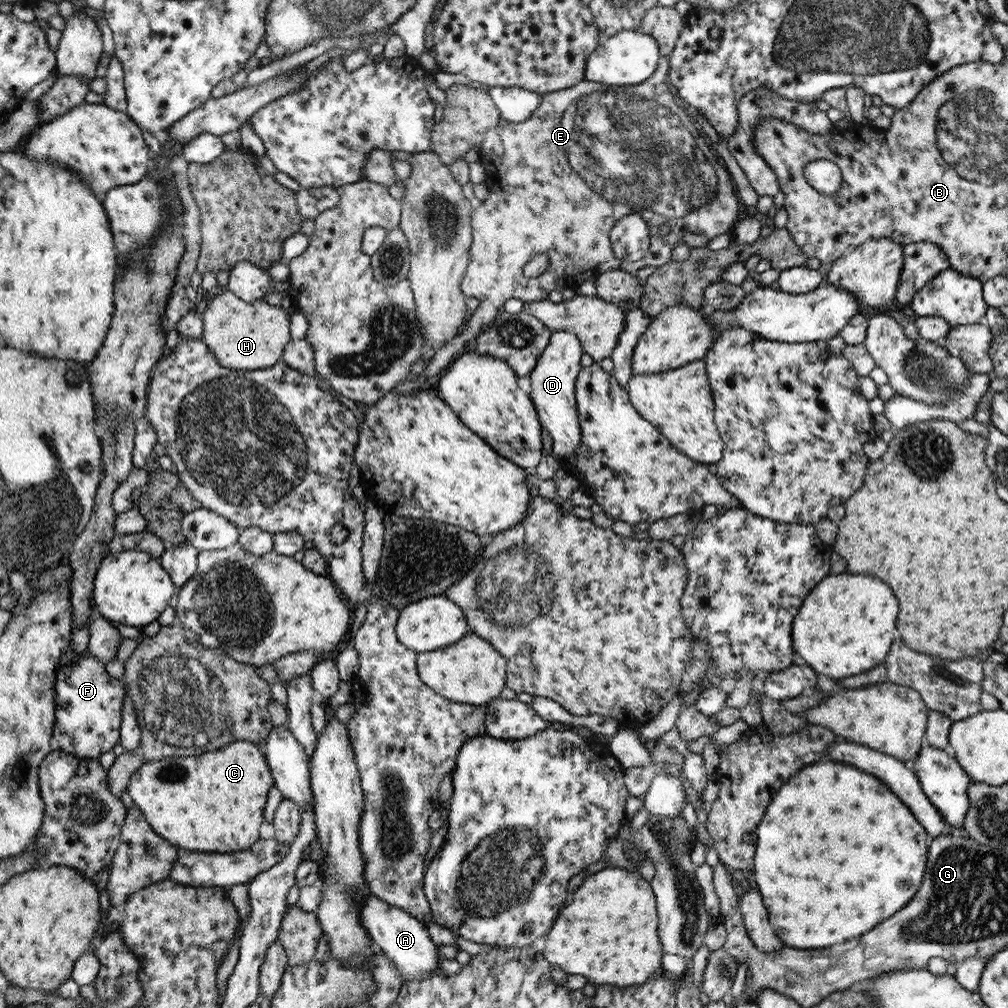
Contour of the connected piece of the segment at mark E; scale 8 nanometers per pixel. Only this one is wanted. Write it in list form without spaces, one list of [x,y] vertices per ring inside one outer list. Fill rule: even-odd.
[[[667,56],[660,58],[658,68],[654,71],[654,74],[650,78],[646,79],[640,86],[616,86],[616,85],[602,85],[596,82],[588,81],[586,79],[580,81],[578,84],[554,92],[546,92],[542,94],[542,102],[540,106],[536,108],[536,112],[524,120],[524,122],[508,122],[508,120],[500,119],[494,128],[488,129],[484,138],[482,139],[480,148],[479,161],[485,166],[486,185],[489,188],[489,196],[484,203],[480,203],[480,206],[472,211],[471,227],[473,232],[473,241],[469,253],[469,262],[467,270],[465,271],[464,279],[461,283],[461,290],[465,297],[476,298],[480,301],[477,309],[470,312],[468,317],[468,324],[464,326],[460,335],[452,340],[446,342],[446,346],[439,348],[434,356],[430,359],[430,363],[422,370],[417,378],[425,380],[426,385],[429,385],[430,379],[435,378],[439,372],[444,371],[446,366],[450,364],[450,360],[454,358],[456,354],[463,353],[468,349],[473,340],[480,336],[488,326],[499,316],[503,310],[504,302],[515,298],[522,302],[536,302],[542,301],[548,298],[548,295],[552,291],[564,291],[567,289],[578,290],[587,280],[596,279],[604,272],[612,271],[613,269],[621,269],[630,274],[636,274],[639,269],[644,267],[658,268],[671,261],[672,252],[674,252],[674,246],[678,244],[686,244],[686,246],[692,246],[693,248],[706,247],[707,244],[716,236],[720,234],[728,233],[736,218],[739,218],[740,204],[736,192],[732,187],[730,181],[731,175],[727,170],[727,167],[718,163],[718,152],[713,147],[710,136],[706,136],[706,132],[702,130],[702,126],[696,121],[695,114],[692,114],[687,108],[680,106],[676,103],[676,96],[670,91],[668,72],[670,72],[670,59]],[[638,212],[641,214],[644,222],[648,224],[648,230],[650,230],[650,248],[646,253],[646,256],[642,260],[637,262],[626,264],[619,260],[614,255],[612,245],[610,242],[610,233],[612,227],[624,216]],[[662,224],[668,224],[670,231],[666,236],[660,235],[660,226]],[[538,253],[548,254],[548,269],[544,274],[539,275],[538,278],[526,278],[523,274],[524,266],[528,264],[528,261]]]

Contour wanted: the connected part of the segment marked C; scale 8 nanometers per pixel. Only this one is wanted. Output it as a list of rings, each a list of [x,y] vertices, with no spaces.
[[[238,740],[216,752],[144,761],[126,791],[154,831],[181,851],[224,854],[250,849],[258,842],[264,804],[274,782],[259,746]]]

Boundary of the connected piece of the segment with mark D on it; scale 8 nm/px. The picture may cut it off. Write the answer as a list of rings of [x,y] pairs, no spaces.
[[[554,333],[550,336],[548,346],[538,358],[534,370],[530,372],[532,392],[529,398],[536,407],[541,425],[553,438],[552,458],[554,461],[572,462],[576,458],[576,450],[582,444],[582,429],[578,421],[576,409],[575,384],[578,373],[582,369],[580,356],[583,348],[578,336],[571,333]]]

